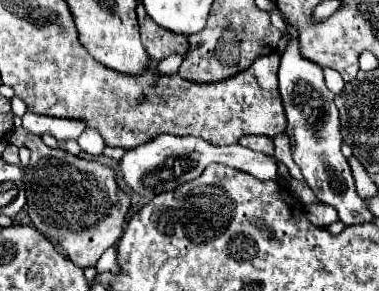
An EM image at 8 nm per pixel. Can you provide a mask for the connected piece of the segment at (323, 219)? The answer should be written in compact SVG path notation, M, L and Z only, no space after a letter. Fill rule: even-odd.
M313 203L313 205L307 205L305 207L305 217L313 223L313 225L319 225L319 227L327 227L335 221L339 221L337 217L337 211L325 203Z

